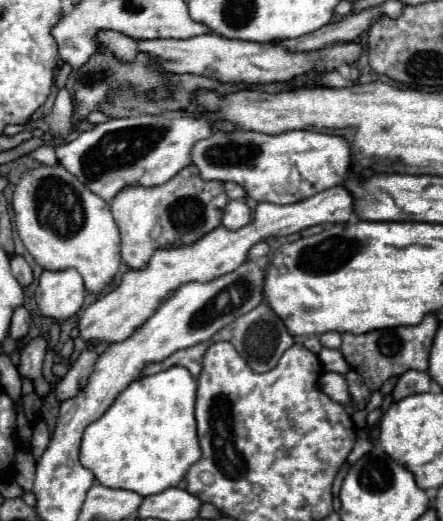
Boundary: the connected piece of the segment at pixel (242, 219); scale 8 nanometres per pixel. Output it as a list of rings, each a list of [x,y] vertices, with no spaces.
[[[229,201],[229,205],[225,207],[223,213],[223,225],[231,231],[245,227],[247,223],[251,223],[251,209],[247,207],[245,201]]]

